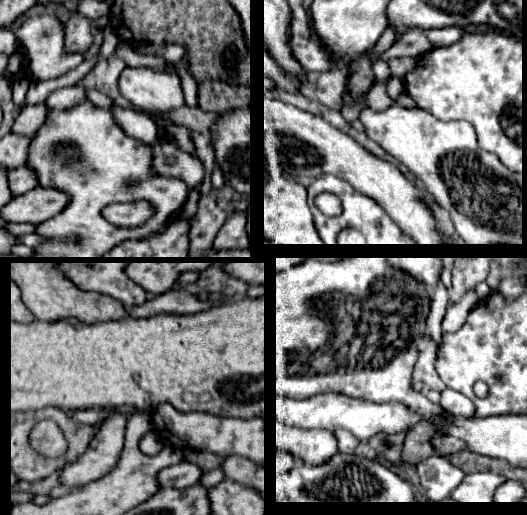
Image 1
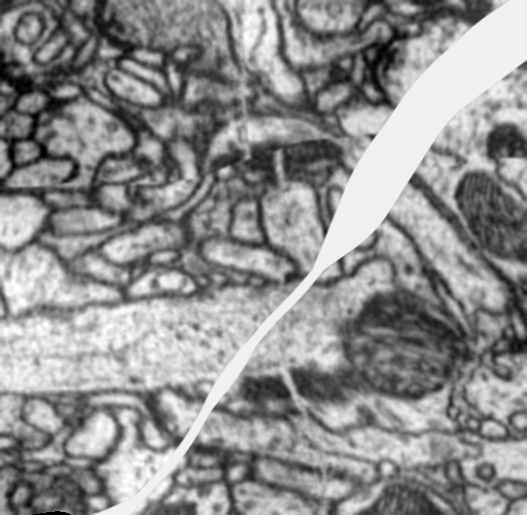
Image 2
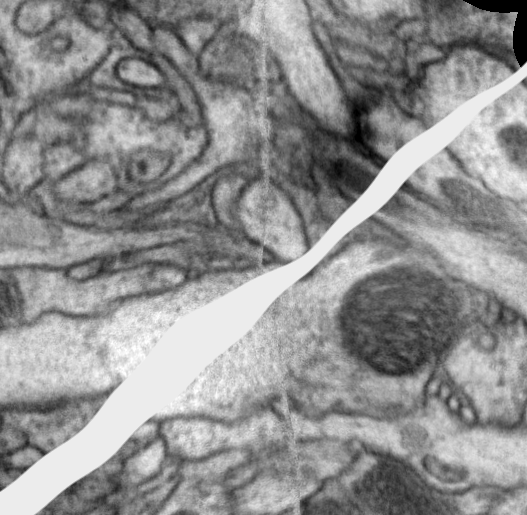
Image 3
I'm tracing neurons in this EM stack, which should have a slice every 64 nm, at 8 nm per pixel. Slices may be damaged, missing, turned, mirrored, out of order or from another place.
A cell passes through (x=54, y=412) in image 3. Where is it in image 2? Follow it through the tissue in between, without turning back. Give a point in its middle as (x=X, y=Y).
(x=41, y=415)

